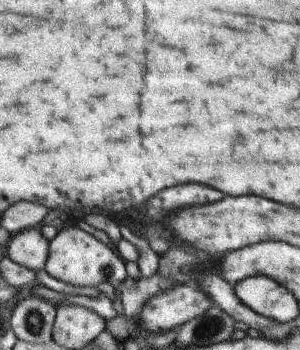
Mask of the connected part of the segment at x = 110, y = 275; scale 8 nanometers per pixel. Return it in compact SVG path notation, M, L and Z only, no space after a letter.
M68 226L56 231L48 241L48 252L42 269L53 279L67 285L96 287L101 282L108 283L115 291L118 283L125 277L125 266L122 259L109 247L107 240L99 241L79 226Z

